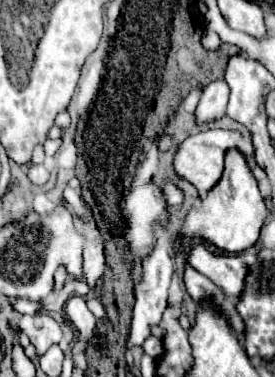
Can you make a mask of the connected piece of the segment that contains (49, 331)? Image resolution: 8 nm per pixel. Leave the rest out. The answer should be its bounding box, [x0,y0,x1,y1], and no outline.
[17,314,63,356]

